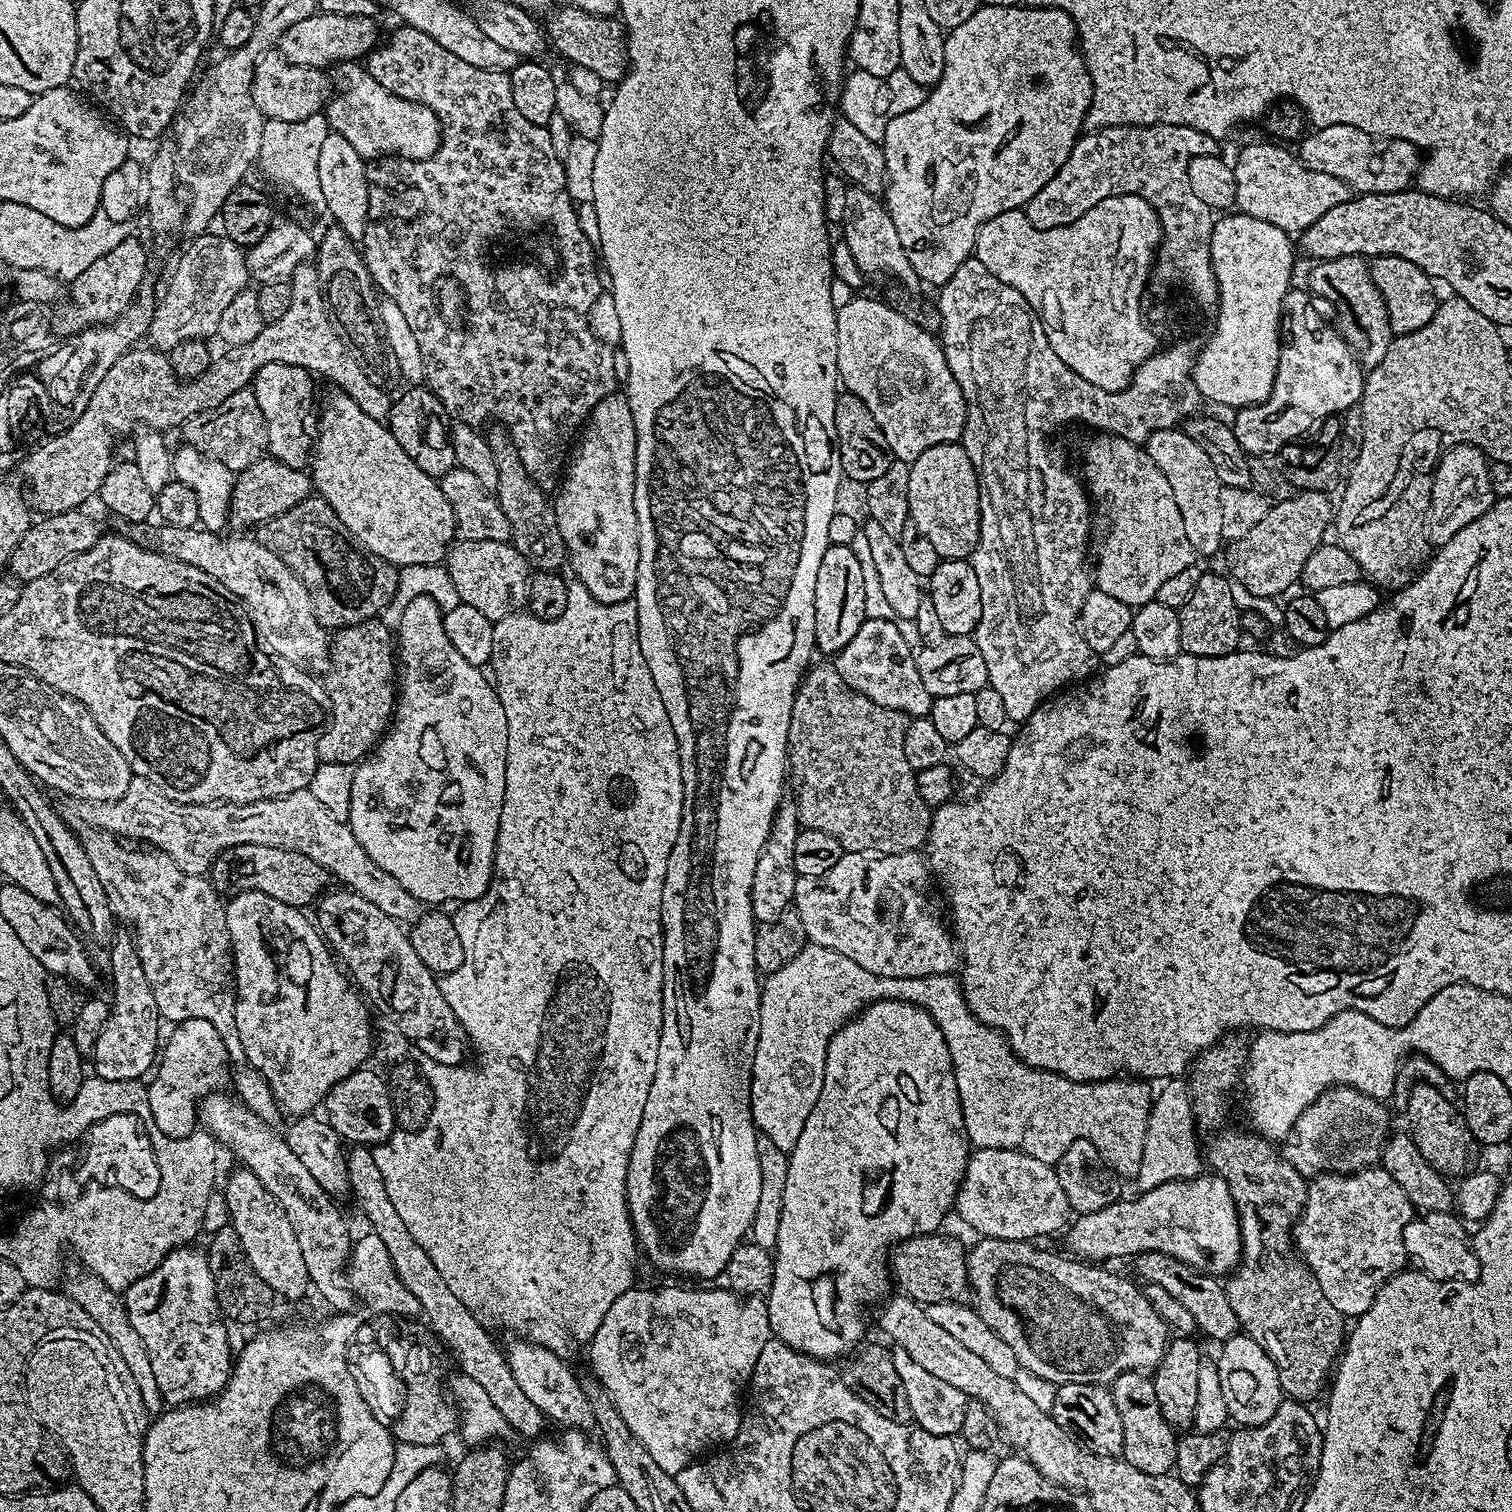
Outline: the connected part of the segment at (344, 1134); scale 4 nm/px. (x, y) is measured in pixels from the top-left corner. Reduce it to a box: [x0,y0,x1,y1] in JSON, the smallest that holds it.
[322,1067,396,1146]

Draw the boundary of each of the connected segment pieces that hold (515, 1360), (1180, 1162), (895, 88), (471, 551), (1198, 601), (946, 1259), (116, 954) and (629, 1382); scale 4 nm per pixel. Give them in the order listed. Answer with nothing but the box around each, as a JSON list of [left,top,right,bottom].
[[505,1339,595,1431],[1134,1078,1202,1192],[838,70,926,142],[446,539,530,622],[1178,570,1242,656],[890,1234,970,1306],[90,931,162,1084],[586,1286,773,1474]]

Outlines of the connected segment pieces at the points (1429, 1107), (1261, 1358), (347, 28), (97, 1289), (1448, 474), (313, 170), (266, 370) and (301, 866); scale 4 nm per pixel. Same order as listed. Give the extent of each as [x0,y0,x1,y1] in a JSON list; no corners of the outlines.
[[1408,1084,1478,1178],[1215,1334,1282,1428],[278,11,381,70],[66,1275,166,1414],[1426,444,1494,545],[259,114,329,210],[250,362,316,469],[210,846,330,909]]

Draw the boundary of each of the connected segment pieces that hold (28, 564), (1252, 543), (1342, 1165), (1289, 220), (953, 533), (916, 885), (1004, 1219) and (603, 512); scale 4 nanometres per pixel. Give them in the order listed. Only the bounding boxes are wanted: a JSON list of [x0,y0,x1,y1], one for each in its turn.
[[7,510,102,582],[1230,491,1334,598],[1282,1086,1388,1178],[1232,142,1350,234],[909,443,980,560],[792,852,958,978],[954,1148,1072,1241],[554,390,638,604]]

